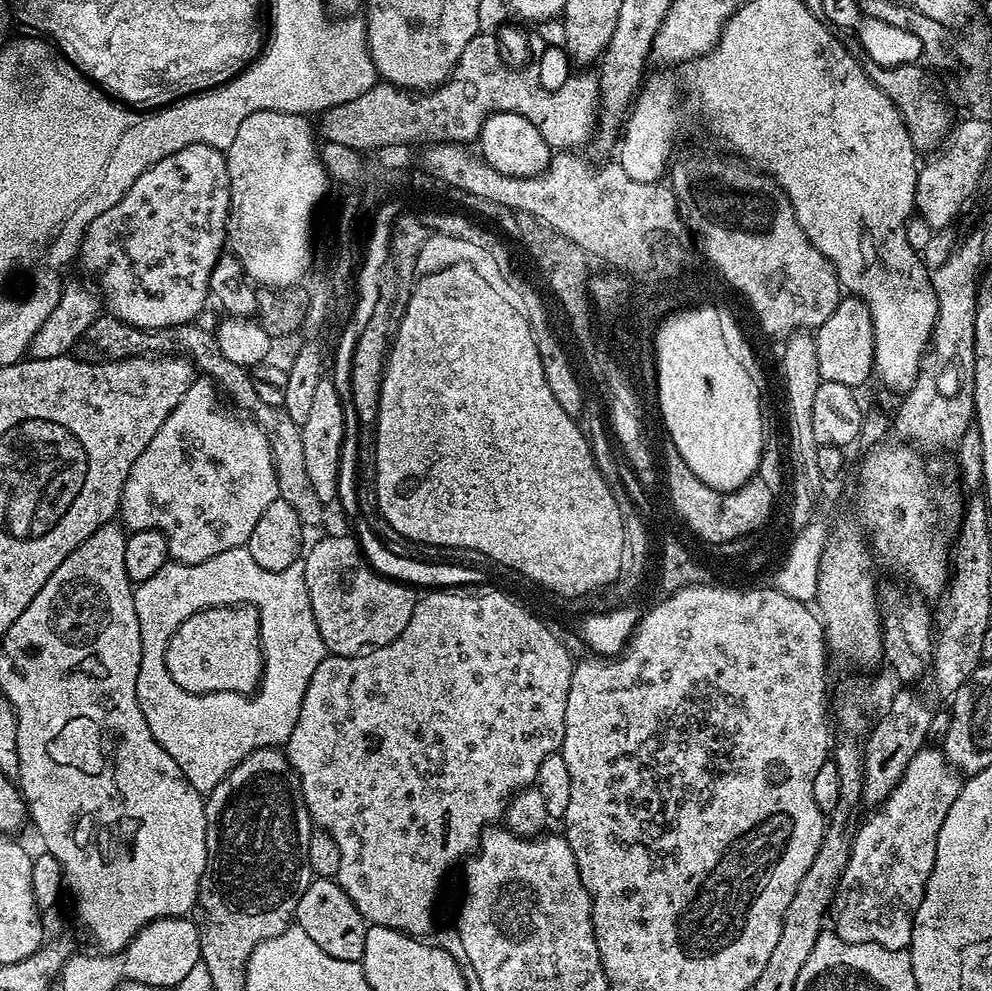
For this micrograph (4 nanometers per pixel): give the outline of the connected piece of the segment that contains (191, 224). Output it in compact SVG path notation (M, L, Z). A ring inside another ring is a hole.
M191 144L188 146L188 152L170 154L166 158L154 162L154 166L150 166L142 174L138 174L134 186L130 186L130 190L126 190L123 198L114 206L110 206L104 212L100 212L98 218L92 220L95 224L108 224L108 228L85 228L84 237L79 248L78 260L84 263L86 271L93 272L97 276L92 275L98 281L98 288L102 293L103 303L106 305L107 311L122 322L128 323L130 326L146 329L190 324L197 319L195 316L203 310L204 303L210 300L211 272L214 270L221 253L226 248L228 212L231 209L230 176L228 171L224 169L224 160L220 160L220 156L216 156L216 152L212 152L212 146L209 144ZM136 224L160 224L160 264L156 264L156 256L152 256L152 252L148 252L148 232L144 232L144 252L136 252L136 248L140 248L140 228L136 228Z

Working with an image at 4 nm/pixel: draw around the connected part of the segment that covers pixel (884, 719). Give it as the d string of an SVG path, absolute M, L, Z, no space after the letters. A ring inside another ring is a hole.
M916 690L897 691L888 707L879 713L867 733L864 749L864 781L862 782L861 801L868 806L879 806L896 788L896 783L910 766L910 758L918 754L929 743L932 730L933 705L930 706Z

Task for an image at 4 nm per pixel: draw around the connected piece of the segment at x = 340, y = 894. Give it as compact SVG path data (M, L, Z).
M313 879L298 902L294 920L298 927L306 930L306 935L318 945L318 950L326 950L330 958L357 962L362 960L369 925L362 918L362 914L358 914L354 902L350 902L346 890L342 890L342 886L337 884L335 879Z

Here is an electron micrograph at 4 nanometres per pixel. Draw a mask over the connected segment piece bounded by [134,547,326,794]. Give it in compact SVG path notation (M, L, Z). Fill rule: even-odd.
M247 547L226 550L214 558L201 564L165 564L158 574L154 574L146 582L135 585L134 610L138 614L138 626L142 634L142 666L138 670L138 702L142 714L146 718L146 726L150 726L150 734L158 742L187 778L188 785L201 794L213 792L246 757L259 748L275 748L287 745L290 734L296 725L296 719L302 706L302 698L306 694L306 686L310 686L310 678L314 678L314 670L323 662L326 649L318 634L318 626L314 622L314 614L310 606L310 594L306 590L306 574L303 563L296 563L296 584L292 582L268 582L269 574L264 574L262 566L250 558ZM226 610L258 610L260 624L260 646L266 654L266 662L258 660L260 668L268 672L267 684L258 702L248 702L238 706L232 696L220 696L216 688L188 690L180 684L172 684L167 680L164 664L170 652L170 646L176 634L188 624L192 618L206 612L226 612Z

